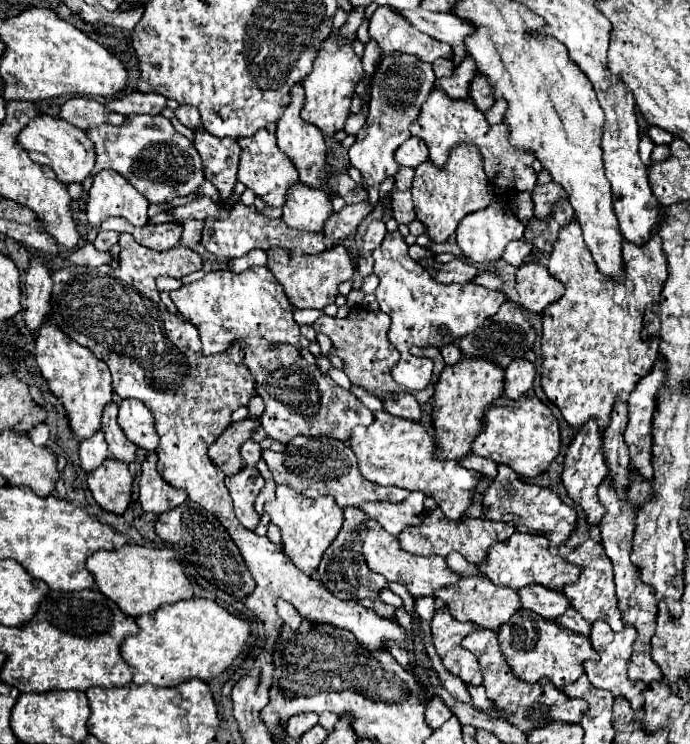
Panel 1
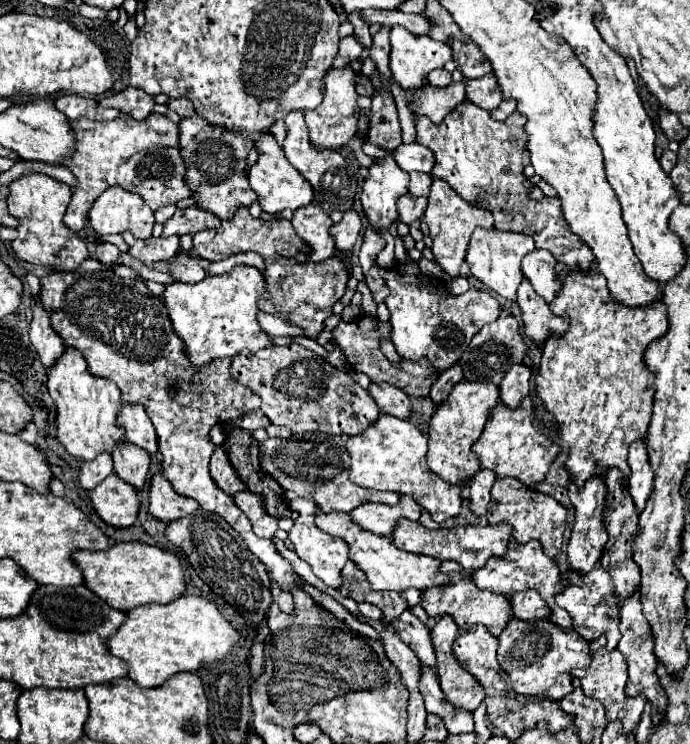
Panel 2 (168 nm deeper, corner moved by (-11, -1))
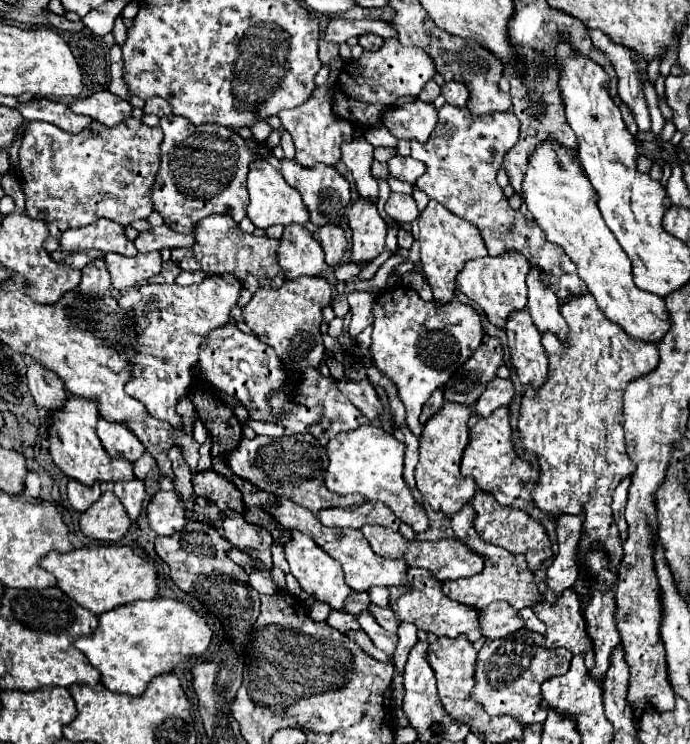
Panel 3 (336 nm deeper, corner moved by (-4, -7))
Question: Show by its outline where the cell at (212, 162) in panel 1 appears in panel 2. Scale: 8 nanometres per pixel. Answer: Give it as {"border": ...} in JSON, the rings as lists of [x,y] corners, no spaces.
{"border":[[[192,115],[180,123],[180,147],[186,161],[186,183],[192,187],[196,205],[208,209],[220,219],[232,219],[240,207],[250,207],[256,193],[246,179],[246,157],[254,147],[254,141],[238,131],[226,131],[224,127],[212,127],[204,117]]]}

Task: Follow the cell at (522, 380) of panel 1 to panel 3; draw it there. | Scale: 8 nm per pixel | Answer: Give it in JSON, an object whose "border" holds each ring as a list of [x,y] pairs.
{"border":[[[495,377],[493,381],[489,381],[489,385],[485,387],[485,391],[481,393],[481,397],[475,403],[475,413],[481,417],[489,417],[497,407],[501,405],[509,405],[513,399],[513,383],[509,379],[499,379]]]}

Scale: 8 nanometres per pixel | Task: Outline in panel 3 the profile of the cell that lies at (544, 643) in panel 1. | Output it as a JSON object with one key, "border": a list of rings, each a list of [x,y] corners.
{"border":[[[519,629],[503,639],[485,641],[477,653],[473,701],[489,715],[511,715],[523,725],[543,723],[547,709],[541,705],[541,683],[569,669],[571,653],[567,649],[547,649],[539,633]]]}

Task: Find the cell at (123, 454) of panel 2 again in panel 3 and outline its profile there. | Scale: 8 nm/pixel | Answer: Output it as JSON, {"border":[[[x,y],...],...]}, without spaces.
{"border":[[[131,479],[127,483],[117,483],[113,491],[121,499],[129,519],[135,523],[139,519],[139,513],[141,513],[141,507],[143,507],[143,499],[145,499],[143,481],[141,479]]]}

